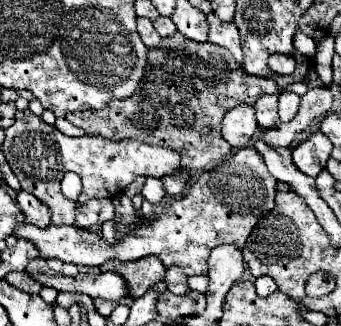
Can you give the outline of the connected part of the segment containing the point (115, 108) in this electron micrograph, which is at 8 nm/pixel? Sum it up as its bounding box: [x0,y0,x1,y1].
[66,33,276,171]

